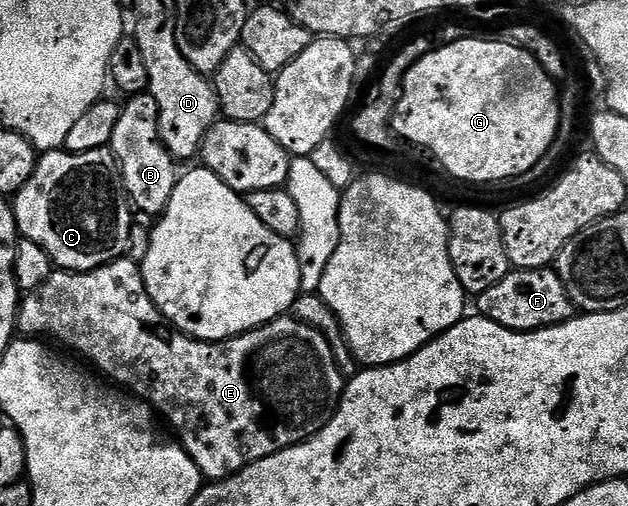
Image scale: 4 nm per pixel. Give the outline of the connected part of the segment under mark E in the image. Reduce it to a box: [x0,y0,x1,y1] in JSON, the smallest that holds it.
[16,258,347,482]

